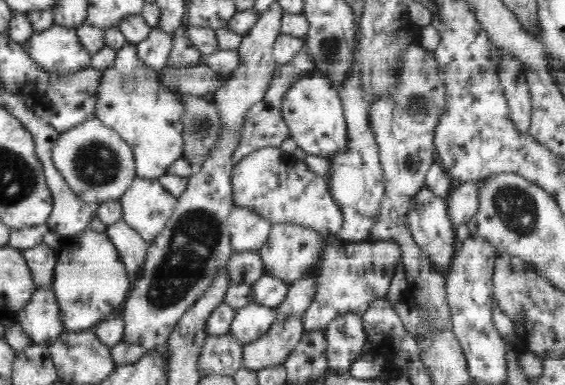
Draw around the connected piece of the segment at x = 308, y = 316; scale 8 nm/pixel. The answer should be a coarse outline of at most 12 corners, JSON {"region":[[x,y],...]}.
{"region":[[324,235],[302,315],[324,332],[386,297],[401,248]]}

